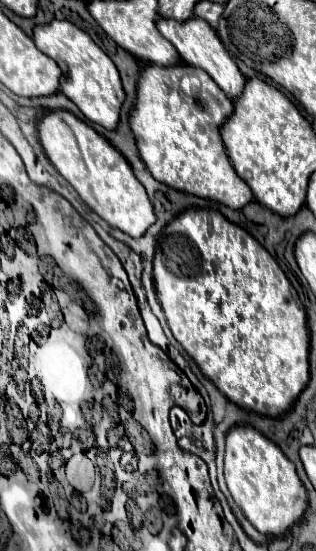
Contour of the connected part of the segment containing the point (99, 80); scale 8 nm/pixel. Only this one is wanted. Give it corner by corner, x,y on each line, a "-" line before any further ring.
52,20
50,24
36,26
32,40
38,46
38,50
54,58
58,66
64,70
60,82
62,94
68,96
88,120
104,126
106,130
116,130
126,94
120,82
120,74
114,62
106,56
106,52
102,52
84,30
80,30
68,20

